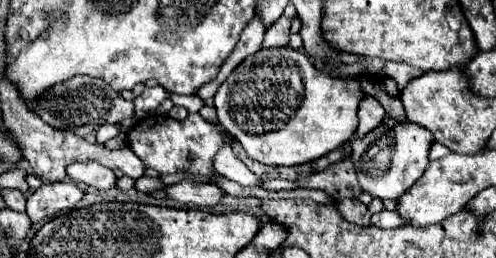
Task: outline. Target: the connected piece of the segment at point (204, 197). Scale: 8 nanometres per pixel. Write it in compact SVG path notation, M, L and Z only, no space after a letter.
M181 181L165 189L167 195L179 203L195 205L195 207L215 207L225 197L225 191L213 183L197 183L197 181Z

